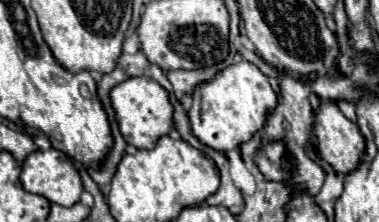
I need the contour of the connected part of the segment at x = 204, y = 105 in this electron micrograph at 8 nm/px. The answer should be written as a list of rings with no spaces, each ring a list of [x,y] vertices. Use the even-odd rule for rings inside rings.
[[[238,62],[218,72],[212,82],[200,84],[194,90],[194,104],[188,112],[194,136],[206,146],[228,152],[240,148],[258,130],[264,128],[264,118],[276,108],[276,92],[272,90],[268,78],[250,62]]]

